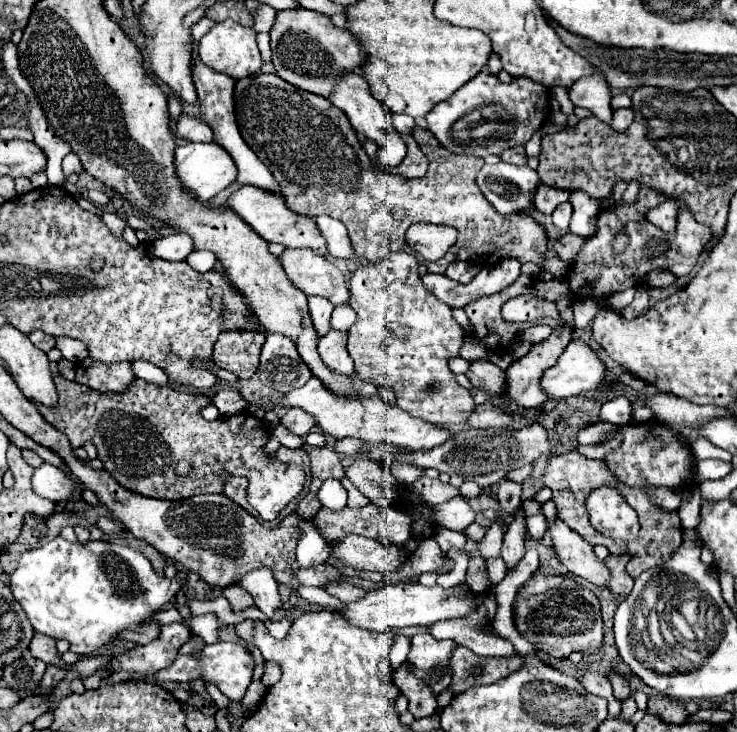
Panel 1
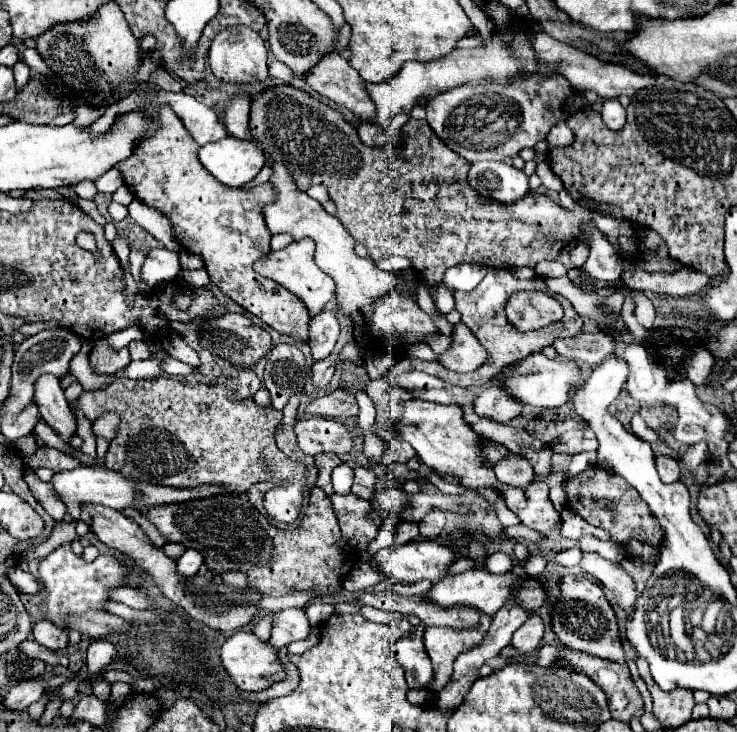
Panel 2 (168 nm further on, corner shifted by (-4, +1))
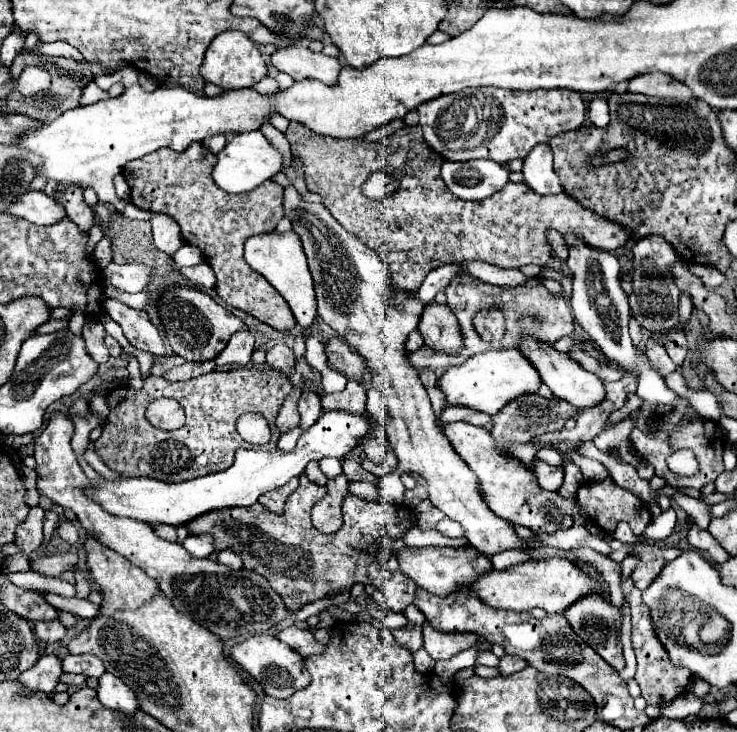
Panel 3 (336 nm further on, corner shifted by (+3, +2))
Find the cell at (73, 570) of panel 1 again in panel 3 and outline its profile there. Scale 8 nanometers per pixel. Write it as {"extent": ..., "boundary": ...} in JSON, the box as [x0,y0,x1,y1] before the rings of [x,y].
{"extent":[183,534,215,558],"boundary":[[[191,534],[191,536],[187,536],[183,546],[195,558],[207,558],[207,556],[211,556],[215,552],[211,534]]]}

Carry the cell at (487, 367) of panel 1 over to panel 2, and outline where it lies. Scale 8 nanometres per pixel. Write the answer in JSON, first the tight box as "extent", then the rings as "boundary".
{"extent":[440,323,488,373],"boundary":[[[464,323],[454,327],[452,347],[444,355],[440,355],[440,363],[446,369],[458,371],[458,373],[476,371],[482,367],[486,359],[488,359],[488,351],[484,351],[480,341],[468,331]]]}

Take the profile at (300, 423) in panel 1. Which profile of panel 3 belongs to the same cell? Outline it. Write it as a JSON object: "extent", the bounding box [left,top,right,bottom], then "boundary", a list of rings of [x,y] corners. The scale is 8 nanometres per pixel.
{"extent":[321,380,367,412],"boundary":[[[349,380],[347,388],[337,394],[325,394],[321,404],[325,410],[349,410],[349,412],[363,412],[365,410],[365,394],[367,388],[361,380]]]}

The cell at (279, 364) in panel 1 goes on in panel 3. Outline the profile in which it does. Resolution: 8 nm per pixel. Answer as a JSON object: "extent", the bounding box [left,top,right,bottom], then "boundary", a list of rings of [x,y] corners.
{"extent":[267,344,295,374],"boundary":[[[275,344],[273,348],[267,350],[267,364],[283,374],[289,374],[295,366],[295,356],[293,350],[285,344]]]}

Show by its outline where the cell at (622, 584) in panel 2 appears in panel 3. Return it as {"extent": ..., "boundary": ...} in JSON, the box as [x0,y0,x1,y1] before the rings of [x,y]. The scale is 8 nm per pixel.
{"extent":[629,590,691,706],"boundary":[[[633,590],[633,594],[629,596],[629,604],[631,604],[631,616],[633,616],[633,650],[637,656],[637,672],[635,672],[635,682],[641,688],[641,696],[647,700],[647,704],[657,704],[663,706],[671,700],[675,700],[679,694],[683,694],[687,690],[687,684],[691,680],[691,672],[681,668],[681,666],[673,666],[669,662],[669,654],[665,650],[665,646],[659,642],[655,628],[653,628],[653,620],[651,620],[651,612],[649,606],[645,606],[643,598],[641,598],[641,590]]]}

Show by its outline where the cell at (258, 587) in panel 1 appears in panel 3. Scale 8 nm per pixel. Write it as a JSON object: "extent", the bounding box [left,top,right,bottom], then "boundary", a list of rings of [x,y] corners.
{"extent":[277,626,325,656],"boundary":[[[295,626],[281,630],[277,634],[277,638],[281,638],[281,642],[289,644],[293,650],[297,650],[301,656],[313,656],[313,654],[323,654],[325,644],[319,644],[315,640],[315,636],[307,630],[297,630]]]}

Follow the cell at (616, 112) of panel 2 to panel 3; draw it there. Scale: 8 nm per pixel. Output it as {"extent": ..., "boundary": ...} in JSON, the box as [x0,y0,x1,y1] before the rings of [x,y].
{"extent":[589,96,609,128],"boundary":[[[597,96],[589,102],[589,120],[597,126],[597,128],[605,128],[609,124],[609,106],[607,106],[607,100]]]}

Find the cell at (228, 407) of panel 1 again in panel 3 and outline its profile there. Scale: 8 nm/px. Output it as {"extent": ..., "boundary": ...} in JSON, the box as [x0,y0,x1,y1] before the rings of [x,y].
{"extent":[215,328,255,366],"boundary":[[[245,328],[233,334],[229,340],[229,346],[217,356],[215,362],[221,364],[233,364],[233,366],[247,366],[251,362],[251,354],[255,350],[255,338],[253,334]]]}

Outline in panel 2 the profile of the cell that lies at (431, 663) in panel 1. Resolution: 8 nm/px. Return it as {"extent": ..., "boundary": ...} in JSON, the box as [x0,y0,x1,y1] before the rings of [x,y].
{"extent":[424,617,490,693],"boundary":[[[490,617],[482,619],[482,627],[476,631],[448,631],[448,627],[426,627],[424,647],[434,665],[434,691],[438,693],[452,677],[452,665],[464,651],[476,649],[490,625]]]}

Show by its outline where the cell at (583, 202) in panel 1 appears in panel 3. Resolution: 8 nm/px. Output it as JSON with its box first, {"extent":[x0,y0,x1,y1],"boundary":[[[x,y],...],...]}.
{"extent":[565,236,675,404],"boundary":[[[573,236],[565,238],[565,242],[567,242],[567,248],[569,248],[567,266],[573,274],[571,308],[573,308],[575,320],[587,332],[587,336],[601,348],[601,352],[607,358],[621,364],[623,370],[631,370],[631,372],[639,374],[637,394],[643,400],[657,402],[657,404],[669,404],[675,398],[675,394],[665,386],[663,376],[659,376],[659,372],[653,370],[653,366],[647,362],[645,354],[641,354],[631,344],[629,328],[627,328],[629,318],[631,318],[631,310],[629,310],[627,294],[623,292],[621,282],[619,282],[619,262],[617,262],[615,254],[591,248],[583,240],[573,238]]]}

